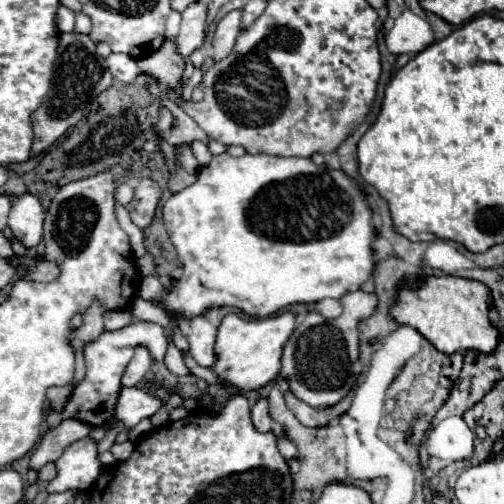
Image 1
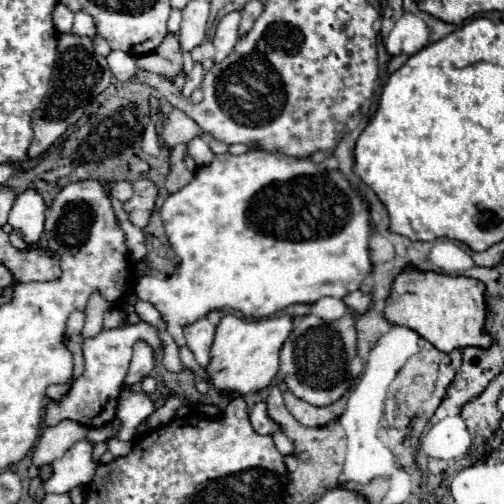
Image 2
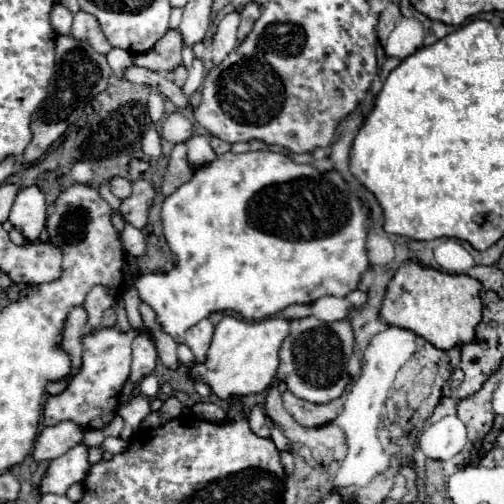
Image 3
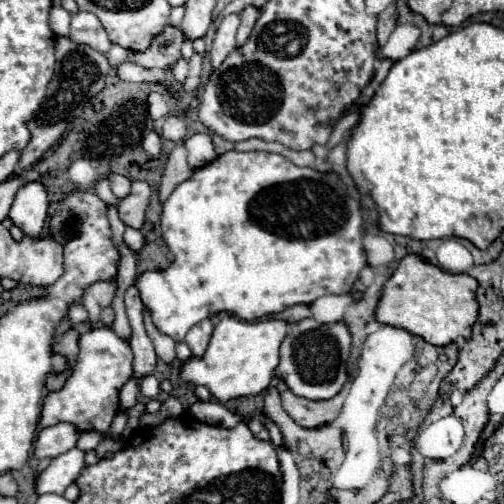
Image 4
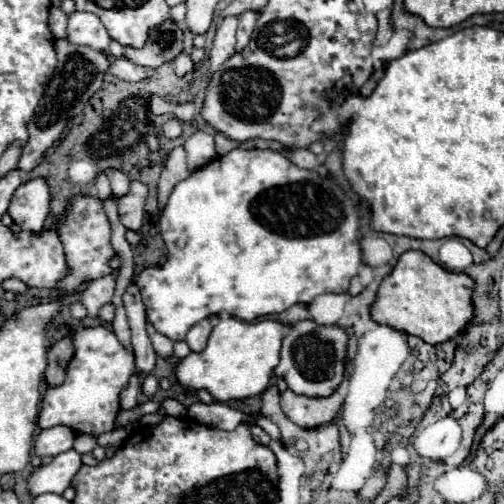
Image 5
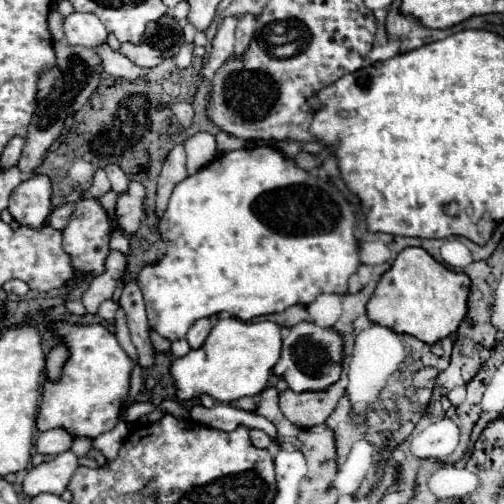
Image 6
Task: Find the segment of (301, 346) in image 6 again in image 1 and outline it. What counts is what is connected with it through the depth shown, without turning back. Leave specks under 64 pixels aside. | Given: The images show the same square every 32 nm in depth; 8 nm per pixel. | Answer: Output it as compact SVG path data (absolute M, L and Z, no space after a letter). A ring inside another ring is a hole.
M356 290L356 292L350 292L346 294L342 300L342 308L344 312L334 318L334 320L326 320L322 318L320 314L314 314L314 312L308 312L304 314L302 318L298 318L296 322L296 330L292 332L292 336L288 338L286 346L284 346L284 352L282 352L282 368L280 368L280 376L286 378L286 382L290 384L290 392L304 400L306 404L314 406L314 408L328 408L328 406L334 406L336 402L340 402L348 392L350 388L354 386L356 382L356 374L352 374L350 370L350 364L358 358L358 322L372 316L374 308L376 308L376 294L368 294L368 292L362 292L362 290Z

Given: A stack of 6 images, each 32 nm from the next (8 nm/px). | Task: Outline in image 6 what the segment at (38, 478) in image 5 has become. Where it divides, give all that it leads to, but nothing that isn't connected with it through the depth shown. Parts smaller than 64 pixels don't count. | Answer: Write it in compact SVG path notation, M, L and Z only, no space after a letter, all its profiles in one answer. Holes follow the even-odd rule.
M62 452L54 460L30 468L22 480L22 492L30 498L42 492L60 496L66 490L70 476L74 474L76 468L78 468L78 458L72 452Z

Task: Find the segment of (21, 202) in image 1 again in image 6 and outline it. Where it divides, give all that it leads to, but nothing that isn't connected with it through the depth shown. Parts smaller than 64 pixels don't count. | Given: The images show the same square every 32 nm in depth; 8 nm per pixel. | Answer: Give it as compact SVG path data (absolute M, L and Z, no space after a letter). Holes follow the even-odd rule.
M38 174L14 188L8 210L22 226L40 228L52 210L50 198L52 182L46 174Z

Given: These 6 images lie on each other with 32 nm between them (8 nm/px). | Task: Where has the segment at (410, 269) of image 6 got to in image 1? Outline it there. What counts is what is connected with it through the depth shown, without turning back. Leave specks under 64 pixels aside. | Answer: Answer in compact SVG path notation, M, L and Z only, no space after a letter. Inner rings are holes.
M428 276L418 286L398 286L396 300L388 314L404 326L416 328L440 352L492 352L498 344L498 332L490 326L490 292L482 282L458 276Z

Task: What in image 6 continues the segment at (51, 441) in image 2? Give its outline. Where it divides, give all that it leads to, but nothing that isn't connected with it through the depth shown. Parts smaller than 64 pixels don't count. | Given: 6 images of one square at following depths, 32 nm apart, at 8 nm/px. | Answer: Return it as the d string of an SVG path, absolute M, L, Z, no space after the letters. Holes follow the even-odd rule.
M62 428L46 430L36 440L36 452L40 452L40 454L54 454L56 456L60 452L68 452L70 446L72 446L72 436Z

